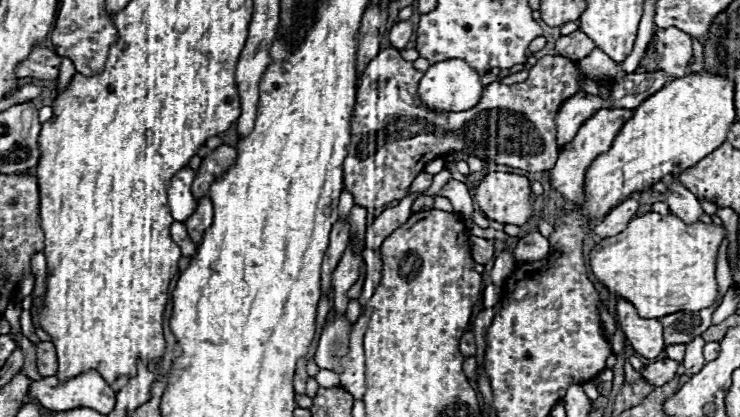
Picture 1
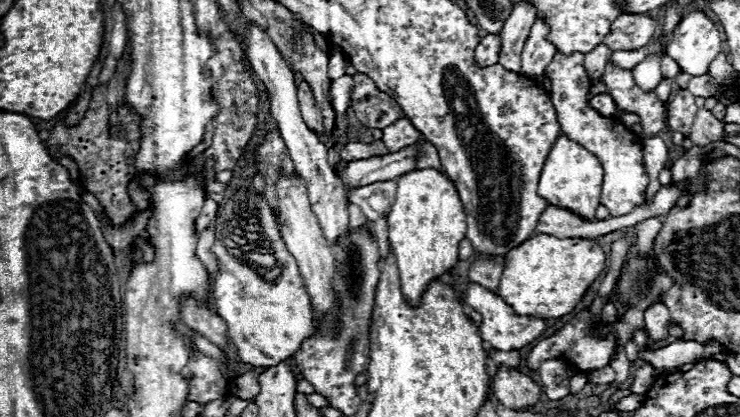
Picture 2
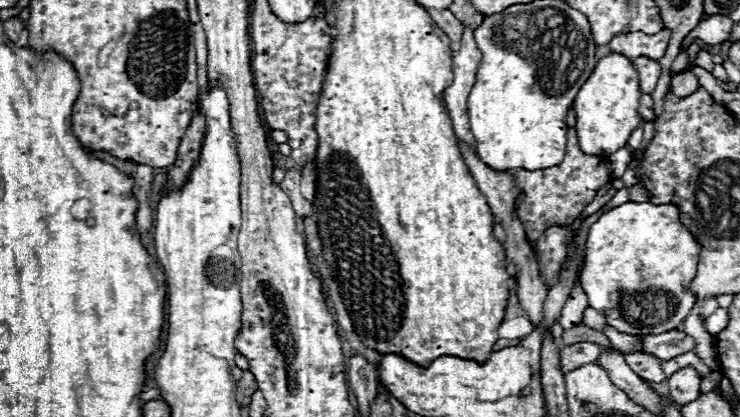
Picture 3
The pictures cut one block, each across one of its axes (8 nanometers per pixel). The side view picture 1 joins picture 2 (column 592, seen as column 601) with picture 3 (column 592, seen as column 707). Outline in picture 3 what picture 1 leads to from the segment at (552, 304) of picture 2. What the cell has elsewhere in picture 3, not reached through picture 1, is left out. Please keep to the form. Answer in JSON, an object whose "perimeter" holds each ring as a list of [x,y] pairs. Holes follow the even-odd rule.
{"perimeter":[[[624,202],[610,212],[602,214],[590,228],[584,250],[584,268],[580,272],[580,286],[588,296],[588,306],[608,318],[608,324],[618,332],[646,336],[662,334],[678,328],[678,324],[690,314],[696,298],[684,290],[696,276],[700,258],[700,244],[680,224],[680,212],[674,204],[650,204],[650,202]]]}

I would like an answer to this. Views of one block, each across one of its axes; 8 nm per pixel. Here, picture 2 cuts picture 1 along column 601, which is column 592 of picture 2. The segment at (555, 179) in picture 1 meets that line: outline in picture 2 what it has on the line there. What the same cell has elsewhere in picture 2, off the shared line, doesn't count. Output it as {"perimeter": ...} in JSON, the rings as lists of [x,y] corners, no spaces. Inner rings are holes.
{"perimeter":[[[556,52],[552,62],[546,66],[544,74],[550,80],[550,100],[554,104],[554,110],[558,114],[560,132],[582,144],[588,152],[592,152],[598,162],[604,168],[604,182],[602,182],[602,194],[600,204],[610,210],[610,216],[622,216],[634,210],[634,204],[644,202],[644,190],[648,184],[648,172],[644,168],[642,160],[642,140],[640,136],[626,130],[616,120],[600,118],[596,110],[588,106],[588,90],[590,90],[590,78],[584,70],[584,54],[574,52],[570,56]],[[618,126],[618,132],[616,132]]]}

